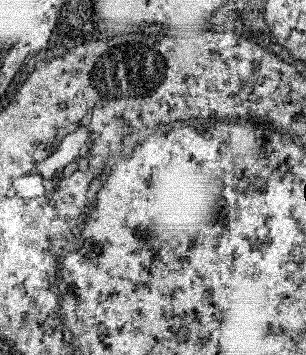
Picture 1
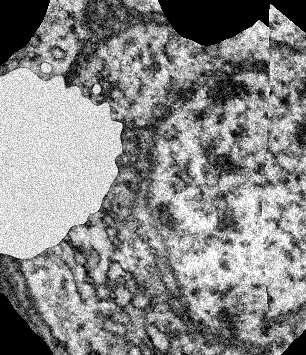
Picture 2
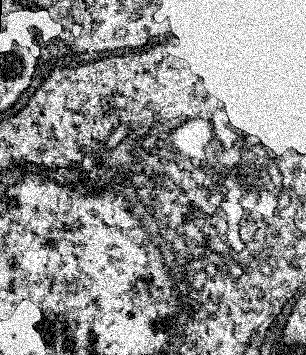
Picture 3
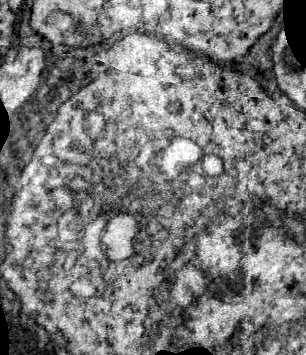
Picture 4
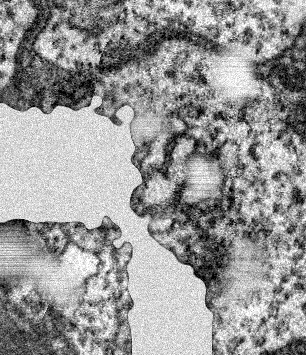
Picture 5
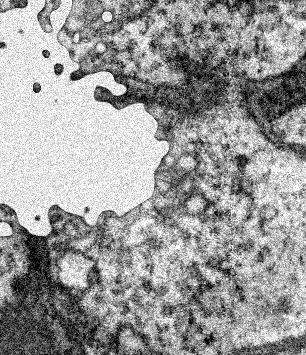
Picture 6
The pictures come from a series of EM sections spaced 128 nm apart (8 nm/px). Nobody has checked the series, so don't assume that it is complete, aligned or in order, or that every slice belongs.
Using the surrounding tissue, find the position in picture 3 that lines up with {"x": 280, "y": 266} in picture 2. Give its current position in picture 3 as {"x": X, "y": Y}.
{"x": 133, "y": 336}

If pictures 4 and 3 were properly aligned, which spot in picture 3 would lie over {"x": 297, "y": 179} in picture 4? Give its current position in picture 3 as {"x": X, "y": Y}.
{"x": 10, "y": 171}

